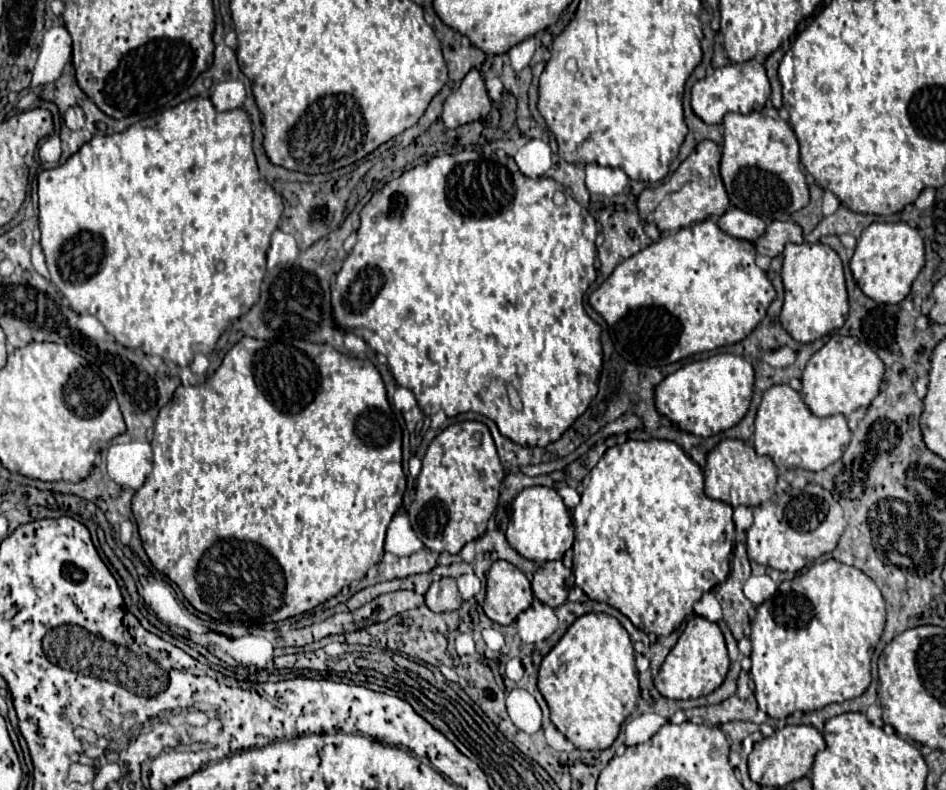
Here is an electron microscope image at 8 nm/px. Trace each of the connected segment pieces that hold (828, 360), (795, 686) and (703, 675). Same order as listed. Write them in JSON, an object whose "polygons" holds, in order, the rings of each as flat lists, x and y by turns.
{"polygons":[[[832,336,818,352,808,360,802,374,802,398,816,416,844,414,850,416,862,406,870,406,880,390,884,376,884,364,876,352,854,336]],[[828,560,822,564,814,564,806,574,790,580,790,582,782,582,778,592,768,598,764,604,760,604,756,608,756,618,752,620,752,634,750,634,750,642,752,642,751,669,750,675,756,688,754,688,754,696,758,700,760,710,764,710,770,718,778,718,784,720,786,716,790,716,794,710,802,710,802,712,810,712,810,710,820,710,832,702,844,702,844,700,852,700,858,698,870,684,870,658,874,652,874,646,878,644,882,630,884,630,884,622,886,622,886,610,884,610,884,598,878,590,878,586,858,568,846,566,842,562,836,560]],[[694,616,688,620,686,630,678,638,676,646,670,650,666,662,660,668,660,674,654,678,654,686,662,696,670,700,700,698,714,692,722,684,728,672,728,664,730,660,726,652,726,642,718,624,708,622,700,616]]]}

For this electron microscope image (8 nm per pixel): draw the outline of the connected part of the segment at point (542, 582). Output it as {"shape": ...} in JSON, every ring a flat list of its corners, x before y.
{"shape":[[544,562,532,578,532,590,534,596,548,604,550,608,558,608,568,598,568,580,572,572,560,562]]}

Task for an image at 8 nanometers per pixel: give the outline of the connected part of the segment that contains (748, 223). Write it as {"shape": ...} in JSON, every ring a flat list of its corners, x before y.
{"shape":[[730,208,728,212,724,212,718,220,718,226,722,232,740,240,748,240,748,242,754,242,758,236,762,236,766,228,764,220,738,208]]}

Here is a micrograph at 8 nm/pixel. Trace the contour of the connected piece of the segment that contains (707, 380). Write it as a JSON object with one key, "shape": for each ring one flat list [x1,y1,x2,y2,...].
{"shape":[[716,354,706,360,690,362,666,376,654,388,654,402,662,416,676,424,682,432,694,436,714,436,738,424,748,410,754,386,752,364,742,356]]}

